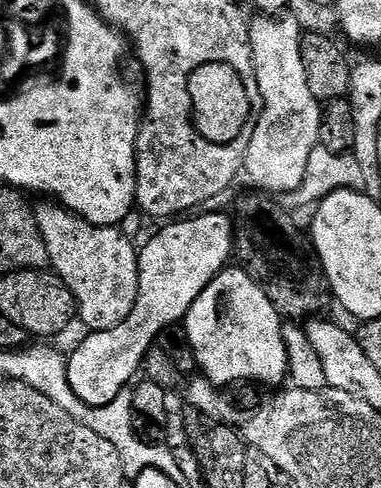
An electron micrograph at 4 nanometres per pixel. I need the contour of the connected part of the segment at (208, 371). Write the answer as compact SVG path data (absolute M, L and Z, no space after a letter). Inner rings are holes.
M232 265L216 275L210 285L194 301L188 310L188 318L183 320L188 331L194 363L201 367L203 378L217 385L224 383L265 383L268 387L279 388L280 382L288 379L288 354L284 340L285 324L274 309L270 297L239 266Z

